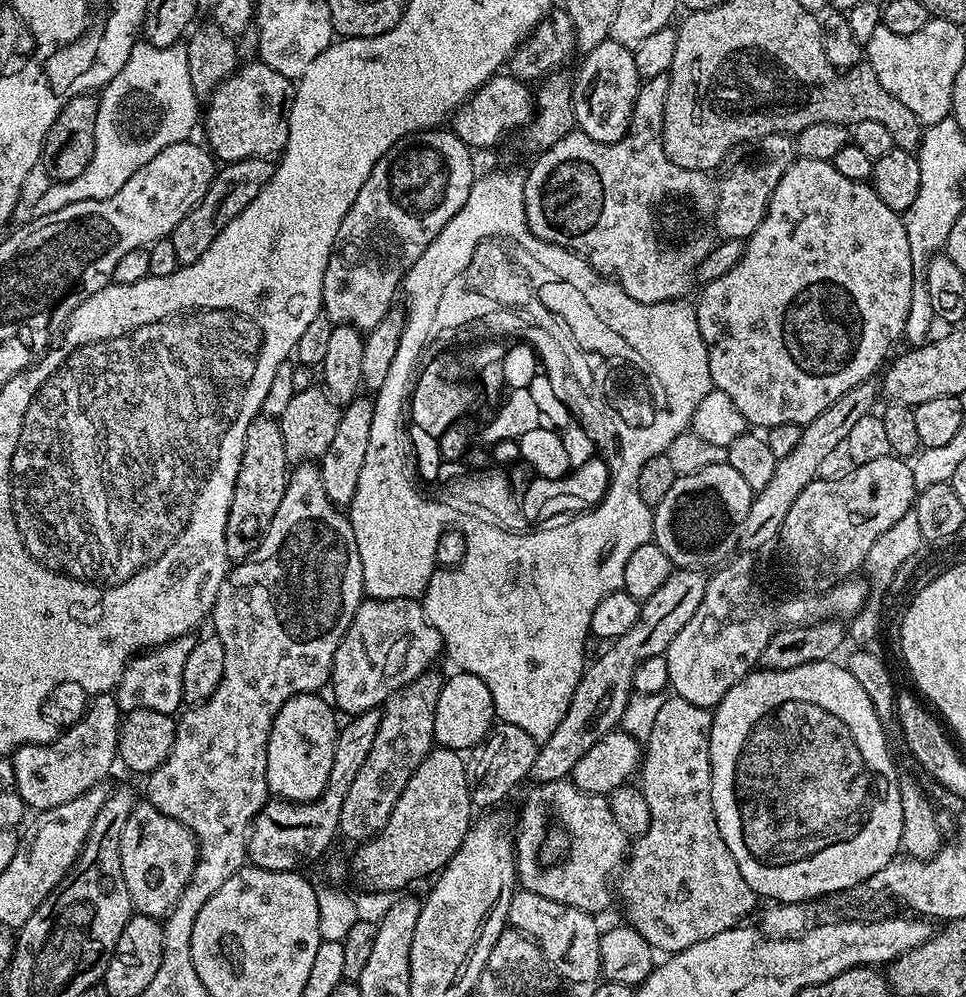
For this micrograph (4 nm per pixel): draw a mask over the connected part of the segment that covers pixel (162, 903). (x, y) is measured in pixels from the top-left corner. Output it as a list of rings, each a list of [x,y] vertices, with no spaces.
[[[137,802],[120,839],[122,878],[126,878],[133,909],[141,916],[167,916],[194,874],[197,855],[196,836],[182,822],[162,814],[152,804]]]

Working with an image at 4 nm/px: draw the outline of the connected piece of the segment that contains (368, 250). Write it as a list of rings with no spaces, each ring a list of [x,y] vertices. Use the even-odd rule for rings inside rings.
[[[429,130],[427,132],[414,132],[410,136],[405,136],[386,154],[382,154],[382,158],[378,158],[374,170],[370,170],[370,178],[366,178],[362,190],[358,190],[358,198],[354,198],[354,206],[350,206],[346,218],[342,218],[342,226],[338,226],[338,238],[334,242],[332,253],[328,259],[326,274],[322,278],[322,298],[324,299],[322,312],[323,315],[329,317],[333,325],[351,324],[354,328],[370,330],[374,326],[378,326],[378,322],[382,322],[382,318],[386,318],[386,314],[394,307],[395,300],[392,299],[395,298],[396,291],[397,294],[401,291],[404,275],[407,274],[407,271],[410,270],[415,260],[422,255],[423,251],[430,246],[430,242],[434,242],[435,236],[450,222],[450,218],[453,218],[458,210],[462,210],[462,206],[468,201],[474,179],[472,156],[474,156],[473,149],[464,145],[456,137],[455,132],[451,130]]]

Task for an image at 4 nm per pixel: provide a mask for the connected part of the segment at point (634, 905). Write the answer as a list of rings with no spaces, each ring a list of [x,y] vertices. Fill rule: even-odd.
[[[675,694],[669,695],[662,702],[658,714],[654,718],[654,726],[650,729],[650,738],[642,748],[642,767],[638,772],[638,786],[642,794],[646,794],[646,802],[650,805],[650,830],[646,834],[635,837],[631,841],[630,851],[626,856],[626,863],[618,876],[618,904],[624,907],[627,923],[646,942],[652,944],[653,949],[664,951],[664,954],[685,952],[690,946],[698,942],[706,942],[706,938],[714,938],[714,934],[722,934],[726,930],[743,925],[744,920],[756,908],[758,897],[750,886],[746,886],[746,878],[742,878],[742,870],[738,870],[738,862],[734,862],[734,854],[730,854],[730,846],[722,842],[722,834],[718,830],[718,822],[714,818],[714,802],[712,801],[712,763],[710,762],[710,730],[712,729],[712,712],[702,706],[694,706],[694,702],[686,702],[686,698]]]

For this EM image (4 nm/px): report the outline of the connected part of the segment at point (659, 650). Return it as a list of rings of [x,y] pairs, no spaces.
[[[694,568],[673,570],[670,578],[643,600],[640,606],[640,617],[626,634],[611,641],[608,648],[596,661],[589,663],[584,669],[584,676],[572,695],[572,701],[558,730],[548,740],[539,745],[534,766],[530,766],[530,780],[533,785],[569,779],[578,763],[578,758],[598,742],[608,732],[613,731],[623,721],[628,700],[634,695],[632,679],[634,670],[644,660],[655,656],[663,656],[664,651],[674,642],[674,637],[690,618],[694,618],[694,610],[702,602],[702,594],[706,594],[709,577],[703,571]]]

